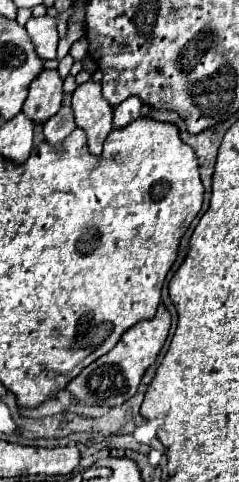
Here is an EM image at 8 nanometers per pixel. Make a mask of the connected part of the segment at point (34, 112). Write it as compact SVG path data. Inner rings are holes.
M43 70L41 76L31 84L29 96L23 106L23 114L39 124L55 116L61 108L61 98L63 98L61 84L63 80L59 80L57 70Z

